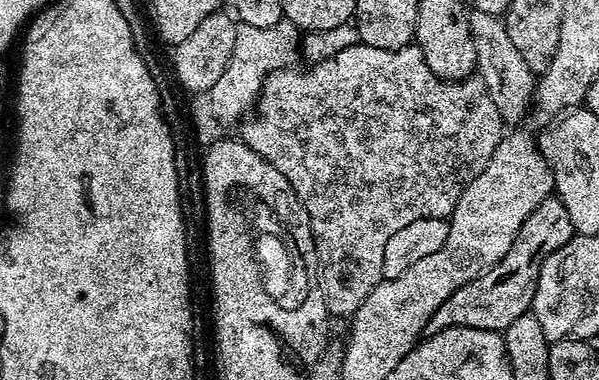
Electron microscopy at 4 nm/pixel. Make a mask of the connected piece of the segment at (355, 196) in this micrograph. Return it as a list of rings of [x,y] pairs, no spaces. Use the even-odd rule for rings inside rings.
[[[356,44],[342,48],[341,52],[337,52],[331,59],[313,62],[303,68],[304,70],[284,68],[271,71],[263,81],[259,101],[256,102],[253,113],[238,127],[240,130],[237,134],[246,146],[257,152],[257,156],[269,160],[269,164],[273,164],[273,168],[277,168],[277,172],[281,172],[281,176],[289,180],[293,192],[297,192],[311,221],[311,235],[319,257],[319,276],[327,313],[331,316],[350,316],[357,312],[357,308],[361,308],[361,304],[365,304],[365,296],[369,296],[369,292],[373,292],[373,288],[377,288],[377,284],[383,281],[385,244],[389,244],[389,239],[401,228],[413,224],[413,220],[450,219],[457,200],[461,200],[463,189],[477,176],[481,176],[481,168],[489,164],[489,156],[493,156],[497,144],[501,144],[505,123],[501,112],[497,112],[497,104],[493,104],[493,96],[489,96],[489,88],[485,88],[485,80],[478,76],[463,78],[459,82],[447,82],[444,78],[438,78],[429,69],[429,64],[425,64],[425,56],[421,56],[418,46],[414,44],[400,50]]]

